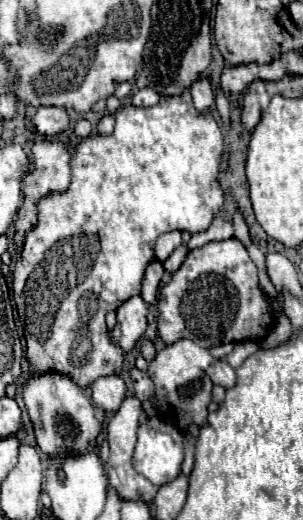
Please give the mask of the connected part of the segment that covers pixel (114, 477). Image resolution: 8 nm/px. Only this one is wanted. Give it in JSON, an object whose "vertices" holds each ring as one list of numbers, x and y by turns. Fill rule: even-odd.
{"vertices":[[130,396,122,402,120,410,116,412,116,416,110,420,108,424,108,442,110,442,110,456,108,456,108,478,110,478,110,486,114,486,120,494,122,500,142,500,142,502,150,502,158,488,146,480,144,476,140,476,134,466,132,466,132,452,136,446,136,430,138,430,138,416,142,414,140,402]]}

